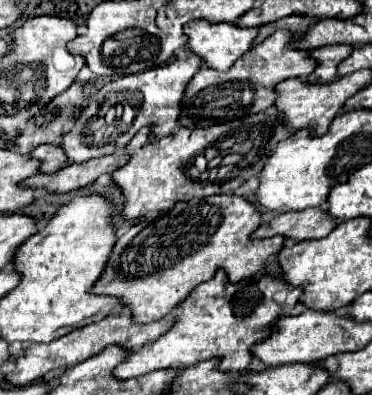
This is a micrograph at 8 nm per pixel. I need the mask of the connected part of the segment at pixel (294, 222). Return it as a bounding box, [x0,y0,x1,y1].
[252,209,334,241]

